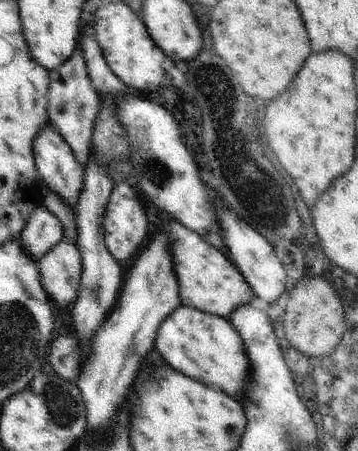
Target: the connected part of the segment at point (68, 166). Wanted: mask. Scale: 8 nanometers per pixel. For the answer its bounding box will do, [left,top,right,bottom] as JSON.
[32,125,84,212]

